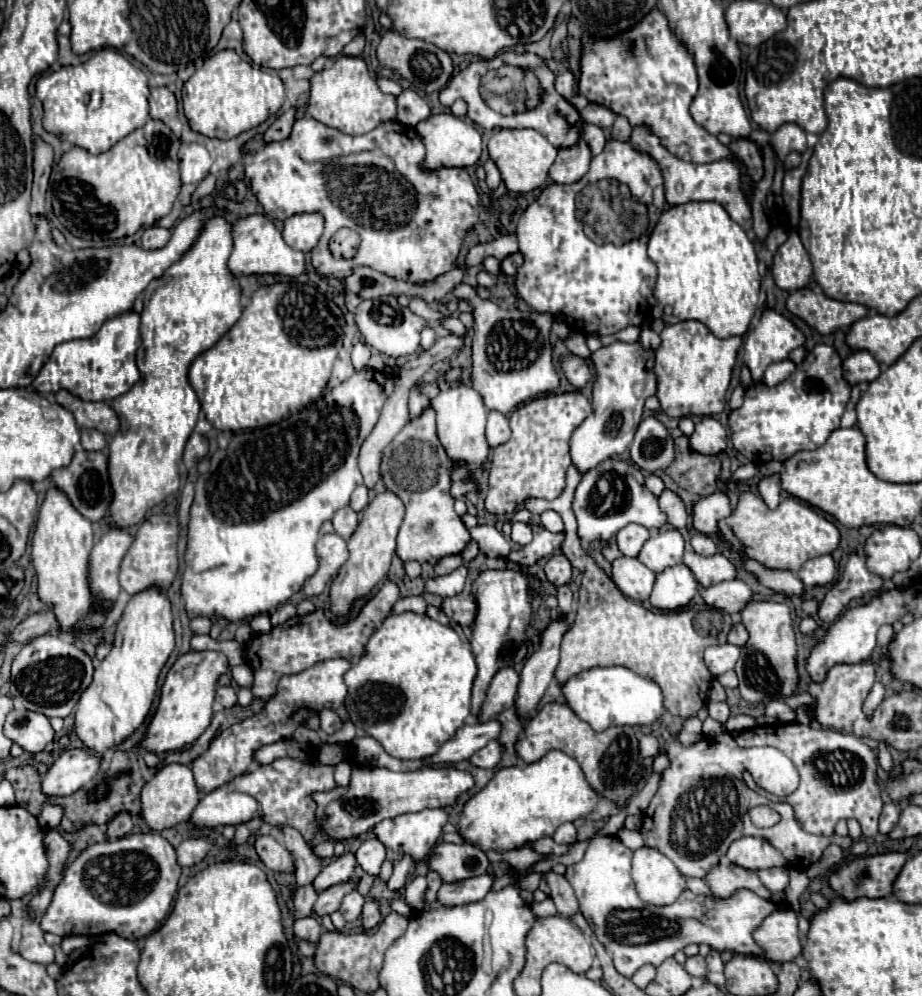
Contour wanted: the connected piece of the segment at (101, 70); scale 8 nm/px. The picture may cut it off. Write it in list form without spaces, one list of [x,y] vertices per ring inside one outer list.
[[[100,49],[86,63],[42,75],[36,97],[44,105],[44,129],[90,153],[106,153],[148,119],[148,79],[116,49]]]

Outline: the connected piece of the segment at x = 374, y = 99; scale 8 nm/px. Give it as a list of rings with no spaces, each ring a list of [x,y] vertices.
[[[340,55],[330,65],[332,67],[326,67],[312,77],[308,113],[316,121],[328,127],[336,127],[348,135],[364,135],[376,125],[396,119],[396,97],[384,95],[378,89],[376,81],[368,73],[366,63],[360,57]]]

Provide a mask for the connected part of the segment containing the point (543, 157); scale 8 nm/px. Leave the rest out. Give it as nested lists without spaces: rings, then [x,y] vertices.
[[[498,129],[492,133],[492,137],[488,141],[488,153],[490,153],[492,161],[498,165],[502,181],[508,187],[508,191],[530,193],[538,187],[542,187],[542,183],[546,181],[548,171],[556,161],[558,149],[554,145],[550,145],[546,141],[546,137],[542,137],[534,129]]]

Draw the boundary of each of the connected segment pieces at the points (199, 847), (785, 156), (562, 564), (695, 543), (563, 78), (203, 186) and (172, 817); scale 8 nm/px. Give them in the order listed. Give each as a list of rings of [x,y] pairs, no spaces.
[[[192,837],[192,839],[186,839],[178,845],[176,849],[176,855],[178,855],[178,865],[180,867],[192,867],[192,865],[198,865],[206,855],[208,851],[214,847],[214,843],[210,841],[210,837]]]
[[[788,123],[782,125],[782,129],[778,129],[776,133],[772,133],[770,143],[782,165],[786,169],[794,169],[800,165],[802,155],[806,151],[806,133],[798,125]]]
[[[554,553],[548,557],[546,565],[544,565],[544,571],[546,571],[546,577],[552,585],[560,587],[560,585],[566,585],[570,583],[572,579],[572,567],[570,567],[570,561],[562,555],[562,553]]]
[[[702,533],[692,535],[692,537],[690,537],[690,545],[692,545],[694,551],[700,553],[700,555],[714,555],[714,553],[718,551],[716,541],[714,541],[712,537],[708,537],[708,535],[702,535]]]
[[[568,69],[556,73],[554,85],[556,85],[556,91],[558,91],[562,97],[570,97],[570,95],[574,93],[574,77],[572,77],[572,73],[570,73]]]
[[[208,175],[197,187],[192,195],[192,202],[202,199],[211,194],[216,188],[217,178],[214,175]]]
[[[166,765],[160,769],[152,781],[148,781],[142,789],[142,819],[152,831],[164,831],[178,823],[186,823],[192,817],[192,811],[196,809],[200,801],[198,787],[192,777],[192,769],[188,765]]]

